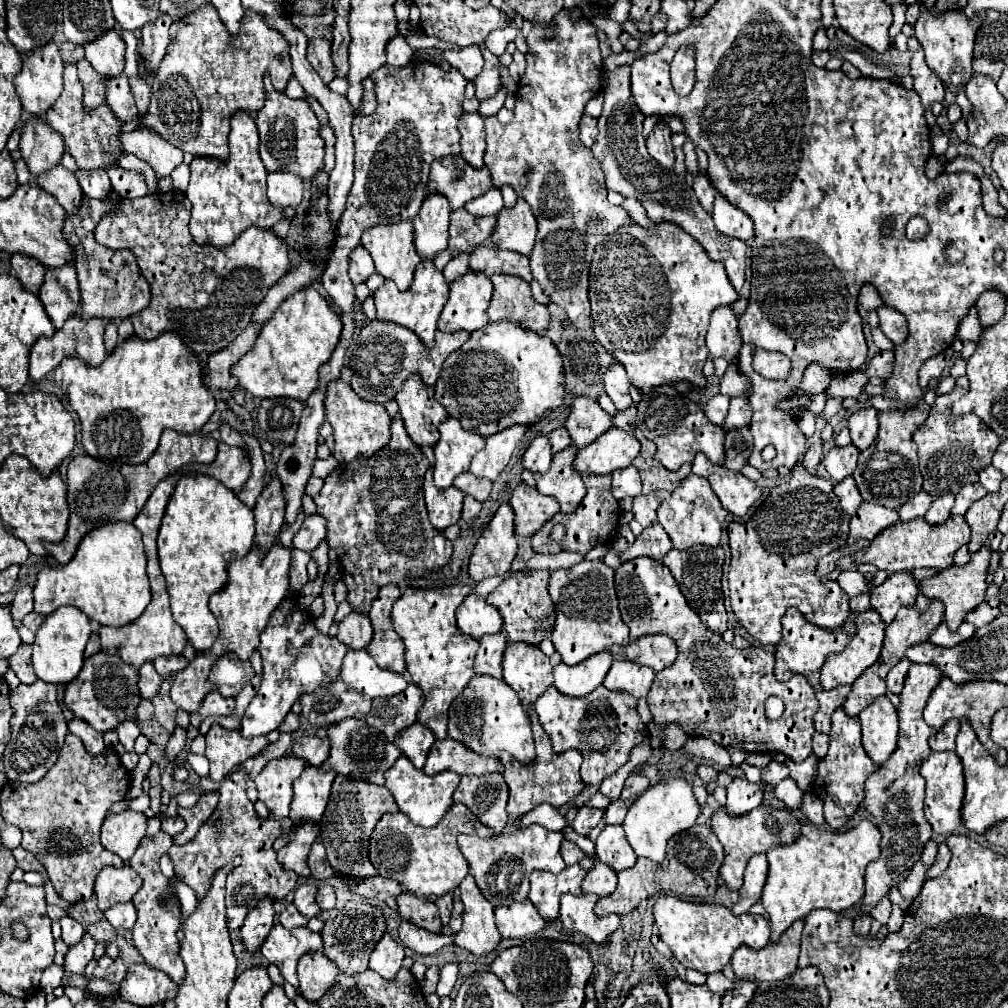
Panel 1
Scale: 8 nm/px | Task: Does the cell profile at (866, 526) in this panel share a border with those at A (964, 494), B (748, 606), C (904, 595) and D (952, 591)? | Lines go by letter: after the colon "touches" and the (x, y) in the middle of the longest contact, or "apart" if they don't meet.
A: apart
B: touches (849, 530)
C: apart
D: apart

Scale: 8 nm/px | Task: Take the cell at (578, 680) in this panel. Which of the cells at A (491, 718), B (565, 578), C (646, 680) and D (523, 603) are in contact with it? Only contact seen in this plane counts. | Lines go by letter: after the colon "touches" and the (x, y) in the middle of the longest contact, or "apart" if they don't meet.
A: apart
B: touches (584, 659)
C: touches (607, 671)
D: apart

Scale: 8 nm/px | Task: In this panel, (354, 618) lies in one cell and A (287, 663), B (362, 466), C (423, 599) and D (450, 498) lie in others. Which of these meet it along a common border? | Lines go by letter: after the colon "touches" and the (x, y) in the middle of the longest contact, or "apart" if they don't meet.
A: touches (342, 642)
B: touches (360, 611)
C: apart
D: apart

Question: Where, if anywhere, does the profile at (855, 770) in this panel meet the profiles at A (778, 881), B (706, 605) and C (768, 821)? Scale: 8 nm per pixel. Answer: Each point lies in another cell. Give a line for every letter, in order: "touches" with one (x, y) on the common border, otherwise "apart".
A: touches (833, 829)
B: apart
C: apart

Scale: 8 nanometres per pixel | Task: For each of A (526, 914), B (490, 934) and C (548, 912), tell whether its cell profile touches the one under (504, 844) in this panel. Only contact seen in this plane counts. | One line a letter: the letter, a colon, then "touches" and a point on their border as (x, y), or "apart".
A: touches (510, 902)
B: touches (480, 889)
C: touches (541, 869)

